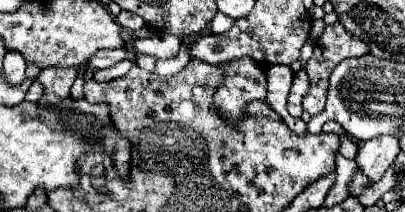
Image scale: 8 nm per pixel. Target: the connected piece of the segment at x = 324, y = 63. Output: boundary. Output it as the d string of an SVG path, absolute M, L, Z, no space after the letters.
M340 23L326 25L320 39L314 45L314 53L306 63L306 73L310 77L310 91L304 97L304 109L308 113L320 113L326 103L328 77L336 63L346 57L366 55L368 47L360 39L352 39Z

